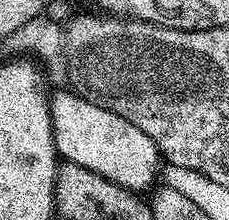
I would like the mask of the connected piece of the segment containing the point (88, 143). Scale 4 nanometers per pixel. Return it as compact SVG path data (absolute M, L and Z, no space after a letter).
M73 91L58 93L54 98L51 96L48 106L50 126L54 129L54 148L63 162L88 167L88 171L96 171L96 175L104 175L104 179L131 191L140 191L151 183L154 172L158 169L160 154L152 139L148 139L148 135L144 135L140 127L128 123L128 119L120 119L120 115L84 99Z

